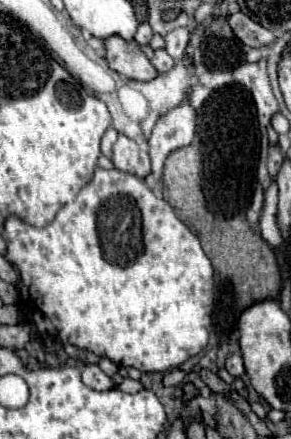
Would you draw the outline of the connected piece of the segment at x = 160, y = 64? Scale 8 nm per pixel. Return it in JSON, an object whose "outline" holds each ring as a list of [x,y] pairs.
{"outline":[[[157,49],[157,51],[155,51],[155,57],[151,59],[151,63],[155,65],[155,69],[157,69],[159,73],[167,73],[167,71],[175,65],[175,59],[173,59],[165,49]]]}

